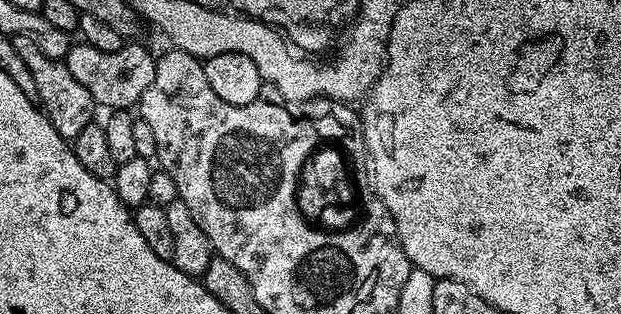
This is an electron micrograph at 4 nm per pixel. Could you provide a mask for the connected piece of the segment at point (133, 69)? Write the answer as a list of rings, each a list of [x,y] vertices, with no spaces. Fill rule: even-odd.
[[[74,43],[64,59],[68,71],[72,71],[83,87],[88,87],[95,102],[99,106],[107,105],[110,111],[126,111],[137,106],[144,91],[152,87],[152,75],[156,75],[155,54],[150,54],[142,45],[130,44],[134,43],[123,44],[120,51],[96,51],[91,45]]]

